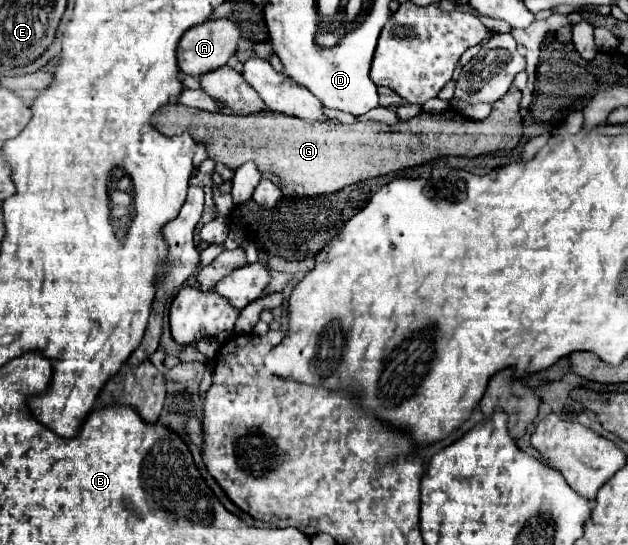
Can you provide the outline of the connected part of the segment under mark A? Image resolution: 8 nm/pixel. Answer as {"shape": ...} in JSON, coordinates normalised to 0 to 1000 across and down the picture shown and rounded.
{"shape":[[[363,33],[328,37],[322,44],[306,48],[306,55],[299,55],[299,62],[293,62],[287,70],[287,81],[280,92],[287,132],[299,136],[299,139],[318,139],[318,136],[328,136],[331,128],[344,128],[344,125],[357,121],[373,103],[379,73],[382,73],[382,55]]]}

